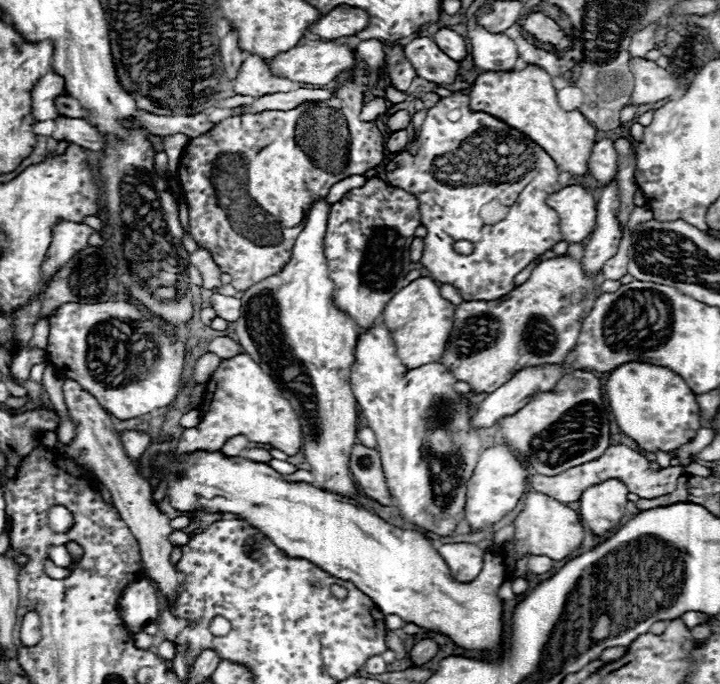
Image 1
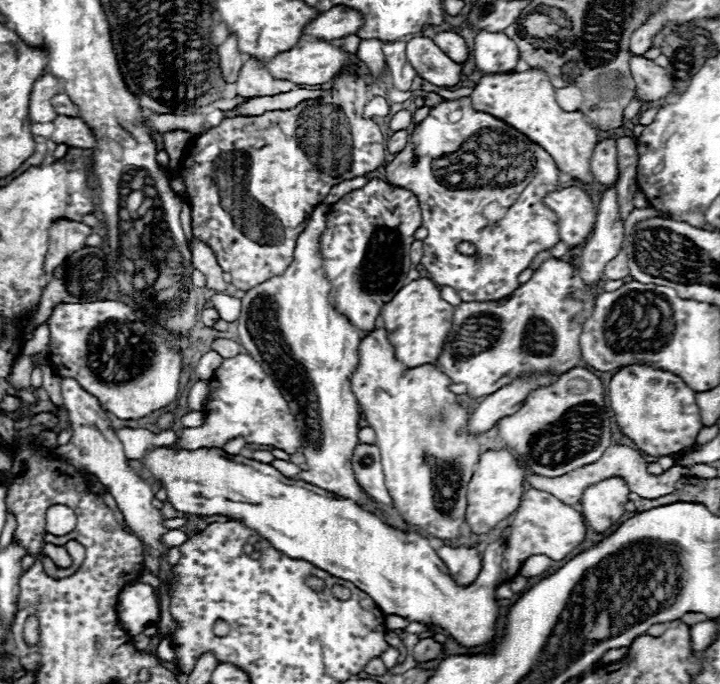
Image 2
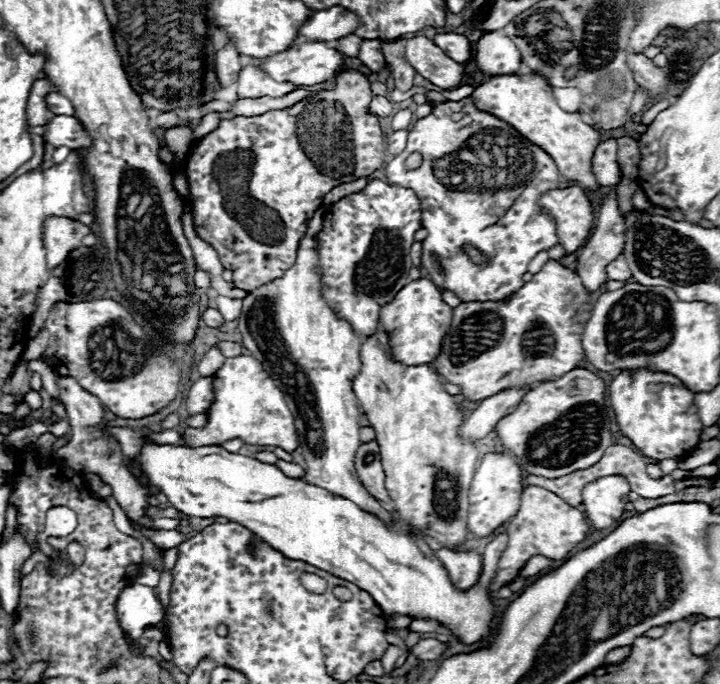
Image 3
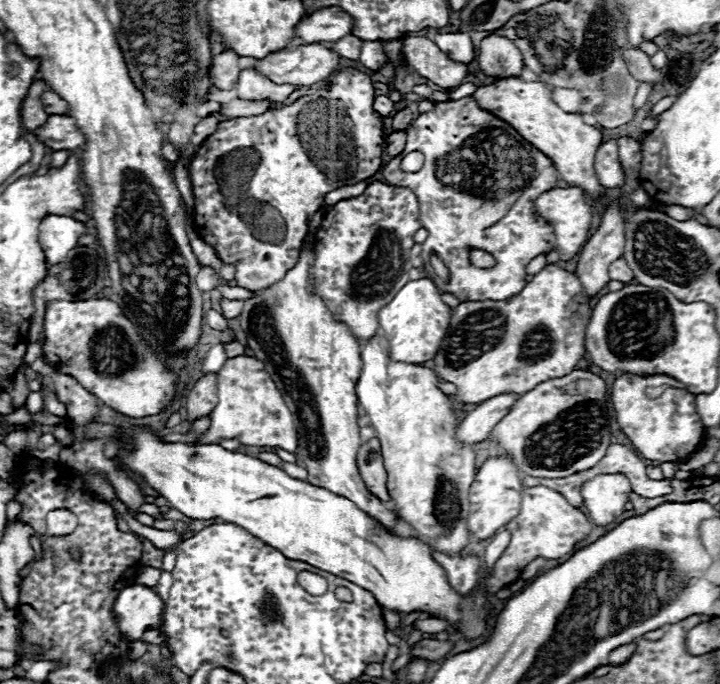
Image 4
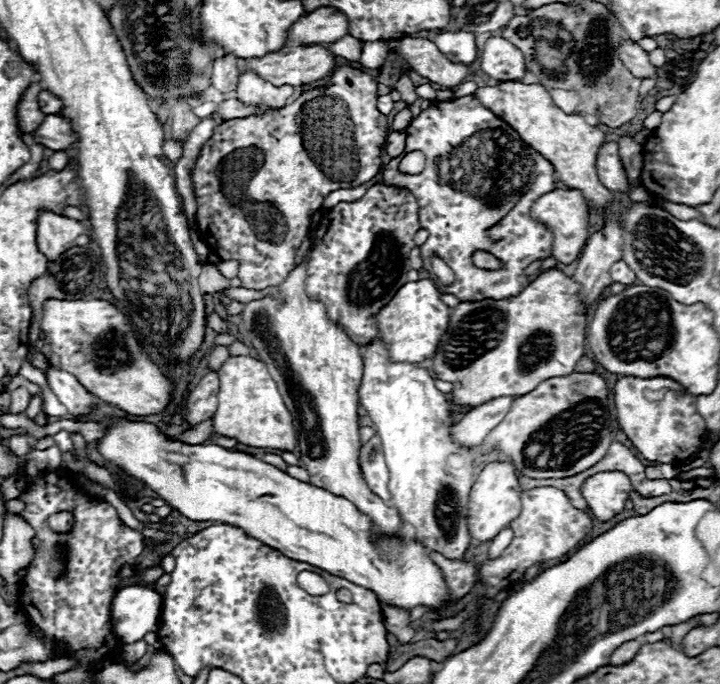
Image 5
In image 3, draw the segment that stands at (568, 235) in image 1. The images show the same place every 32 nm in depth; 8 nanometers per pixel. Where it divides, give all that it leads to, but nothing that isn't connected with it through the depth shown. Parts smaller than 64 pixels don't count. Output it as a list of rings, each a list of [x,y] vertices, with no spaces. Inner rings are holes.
[[[570,186],[550,190],[540,198],[540,206],[554,216],[558,240],[566,252],[578,250],[588,240],[594,222],[594,208],[582,188]]]

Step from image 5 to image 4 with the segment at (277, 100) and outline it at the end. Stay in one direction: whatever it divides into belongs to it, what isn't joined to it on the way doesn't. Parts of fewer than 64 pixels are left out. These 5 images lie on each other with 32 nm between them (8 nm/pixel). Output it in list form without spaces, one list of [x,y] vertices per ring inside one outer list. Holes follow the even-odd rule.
[[[246,68],[240,72],[240,78],[236,82],[238,98],[242,100],[284,100],[294,92],[294,86],[290,84],[274,84],[266,76],[262,76],[256,68]]]

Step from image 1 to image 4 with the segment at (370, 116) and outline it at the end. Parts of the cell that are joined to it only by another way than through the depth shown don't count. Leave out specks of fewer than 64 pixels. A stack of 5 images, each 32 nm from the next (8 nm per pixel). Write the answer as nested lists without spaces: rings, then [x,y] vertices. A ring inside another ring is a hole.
[[[376,96],[374,98],[374,112],[378,112],[380,116],[388,116],[394,108],[394,102],[388,96]]]

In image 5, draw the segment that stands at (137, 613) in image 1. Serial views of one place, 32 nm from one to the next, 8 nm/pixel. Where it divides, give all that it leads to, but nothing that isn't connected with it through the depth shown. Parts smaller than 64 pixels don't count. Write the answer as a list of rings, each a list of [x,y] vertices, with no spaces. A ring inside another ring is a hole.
[[[128,586],[118,590],[112,602],[114,630],[122,642],[132,644],[144,638],[146,632],[158,628],[162,612],[162,596],[146,586]]]

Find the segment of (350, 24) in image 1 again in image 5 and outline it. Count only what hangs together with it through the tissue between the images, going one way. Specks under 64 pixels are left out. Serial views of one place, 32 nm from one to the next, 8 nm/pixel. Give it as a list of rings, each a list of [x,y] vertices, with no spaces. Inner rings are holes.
[[[318,8],[302,16],[290,32],[290,42],[296,44],[324,44],[336,42],[348,34],[348,18],[336,8]]]

